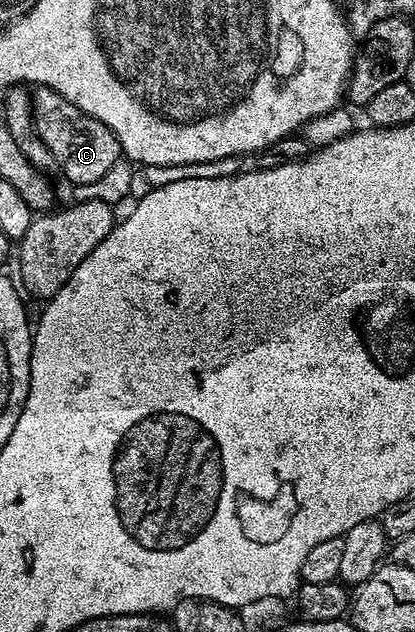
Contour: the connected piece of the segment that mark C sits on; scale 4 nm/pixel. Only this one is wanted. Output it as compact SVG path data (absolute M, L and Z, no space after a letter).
M41 85L35 86L32 91L34 101L34 124L40 141L48 145L48 153L56 157L58 171L71 179L71 184L90 183L99 181L104 173L123 158L120 141L96 117L88 117L72 101L68 101L60 93Z

